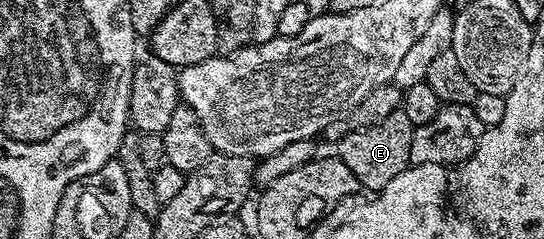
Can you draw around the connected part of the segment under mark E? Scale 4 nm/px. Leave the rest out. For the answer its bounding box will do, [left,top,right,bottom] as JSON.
[336,110,415,190]

